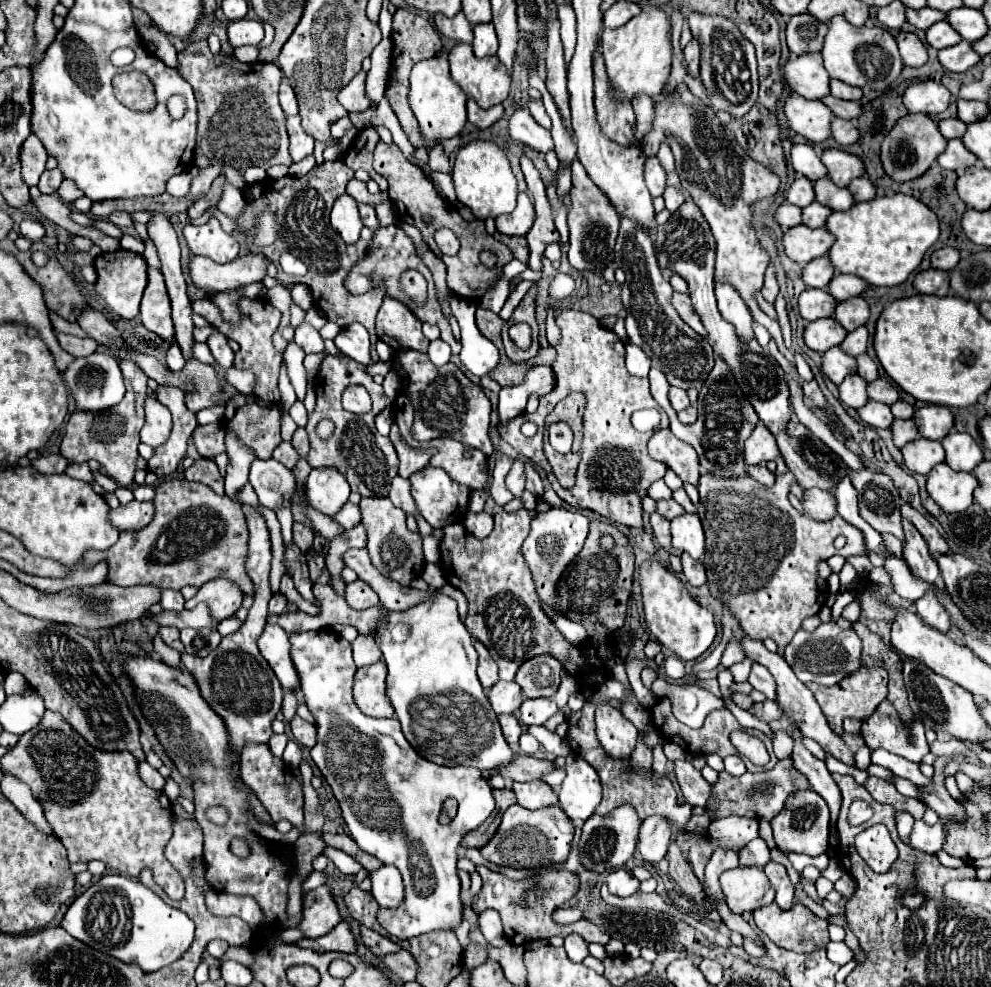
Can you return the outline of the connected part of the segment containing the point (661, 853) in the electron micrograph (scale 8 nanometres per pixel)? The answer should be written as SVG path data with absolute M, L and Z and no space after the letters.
M649 816L639 830L637 852L649 864L657 864L665 858L671 840L671 826L661 816Z

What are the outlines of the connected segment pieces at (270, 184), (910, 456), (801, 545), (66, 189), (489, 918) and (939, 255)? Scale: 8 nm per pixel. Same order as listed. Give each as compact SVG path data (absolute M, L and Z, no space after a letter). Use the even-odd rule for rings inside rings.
M343 160L323 162L321 166L317 166L317 168L311 170L307 176L301 178L295 178L295 176L285 176L285 178L281 178L281 180L265 178L263 182L253 184L253 186L247 186L247 188L243 190L243 198L247 198L247 208L243 210L243 214L241 214L236 221L241 232L245 236L248 236L253 230L253 225L255 225L259 210L273 210L273 212L277 210L277 220L279 220L279 226L281 226L281 228L279 228L279 238L275 240L275 244L259 248L259 246L253 246L251 240L247 238L249 249L254 253L261 252L261 254L265 254L267 258L273 260L273 264L275 264L278 269L277 282L279 282L279 284L295 284L295 282L305 284L305 286L311 290L311 294L313 294L313 298L315 298L315 304L327 314L327 318L329 318L331 322L335 322L335 324L339 324L339 326L349 326L349 324L353 324L353 322L363 324L363 326L367 328L367 332L371 334L371 358L373 358L373 362L377 362L379 358L377 358L377 352L375 352L375 342L377 342L375 316L377 316L377 310L381 308L381 302L383 302L383 296L385 296L385 294L383 294L383 290L371 290L371 292L367 292L367 294L363 294L363 296L353 296L353 294L349 294L349 290L343 286L343 278L347 276L347 272L351 270L351 266L353 266L357 260L361 260L361 258L365 256L367 244L365 244L363 240L359 240L357 244L347 246L347 244L341 240L341 236L335 234L335 230L333 230L331 224L329 224L331 206L333 206L333 202L335 202L339 196L345 194L347 182L349 182L351 178L353 178L353 170L351 170L349 166L345 166ZM287 250L289 250L289 252L293 250L299 258L305 260L305 264L307 264L307 268L309 268L309 272L307 272L305 276L287 276L287 274L283 274L279 264L279 254L281 254L281 252L287 252Z
M917 438L913 442L907 442L901 448L901 452L903 452L905 466L917 474L929 474L935 464L945 460L945 452L943 452L941 442L933 442L933 440L925 440L925 438Z
M787 470L785 474L776 476L775 484L771 488L763 488L749 474L739 478L723 478L711 476L709 472L701 472L697 504L697 514L705 528L705 554L701 562L707 570L707 586L711 596L719 600L723 606L731 608L733 616L739 620L739 626L747 638L751 640L771 638L779 646L777 652L781 656L783 648L801 628L801 622L807 616L815 616L829 596L827 582L821 580L817 564L835 554L841 556L865 554L863 534L851 524L847 524L841 516L835 516L833 520L827 522L815 522L809 520L807 516L801 516L801 512L797 512L791 506L787 494L790 493L790 486L794 480L794 475ZM837 536L847 538L847 544L841 550L833 546L833 540Z
M63 180L63 184L57 190L57 194L61 196L61 200L65 204L71 204L75 198L81 198L83 196L83 192L79 192L79 188L77 188L77 184L73 180Z
M495 910L481 912L479 914L479 926L481 926L481 934L487 938L489 944L493 944L493 946L505 946L507 944L507 940L503 938L499 914Z
M945 246L931 254L931 266L937 270L951 270L951 268L955 268L957 262L959 262L959 250L955 250L951 246Z

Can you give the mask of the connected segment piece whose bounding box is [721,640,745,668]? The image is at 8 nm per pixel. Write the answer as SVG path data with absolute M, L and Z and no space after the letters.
M733 640L733 642L729 642L729 644L727 644L727 648L725 648L721 664L723 664L725 668L729 668L729 666L733 666L735 662L741 662L743 658L745 658L743 650L741 650L741 648L739 648L739 644Z

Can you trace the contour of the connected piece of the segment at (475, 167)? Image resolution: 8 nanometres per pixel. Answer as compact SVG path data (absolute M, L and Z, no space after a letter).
M473 140L463 146L453 164L453 182L457 200L473 210L479 220L497 218L499 214L511 214L517 200L517 180L511 172L507 154L489 140Z

